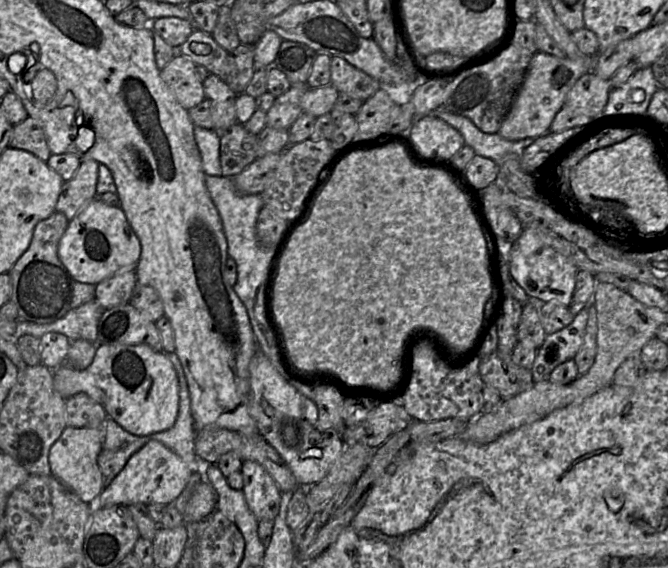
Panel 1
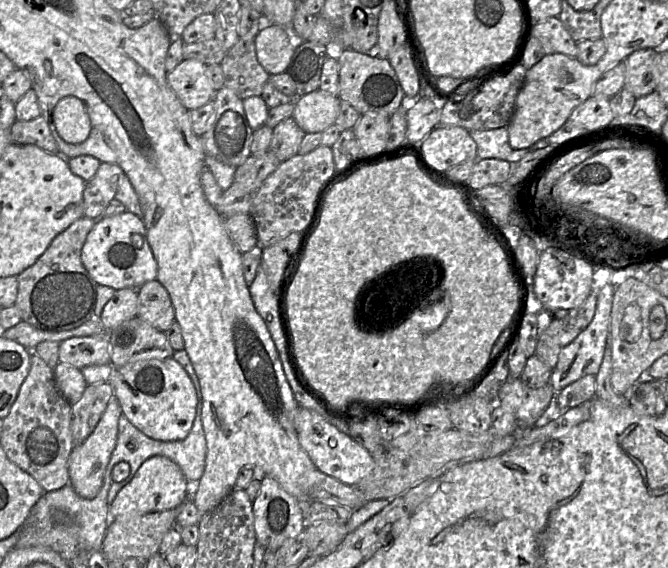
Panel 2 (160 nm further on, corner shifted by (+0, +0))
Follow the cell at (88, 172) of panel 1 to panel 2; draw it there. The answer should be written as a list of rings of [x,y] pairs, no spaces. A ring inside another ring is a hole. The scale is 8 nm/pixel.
[[[102,162],[96,174],[86,182],[83,191],[83,217],[98,219],[111,200],[115,199],[124,171],[116,164]]]

